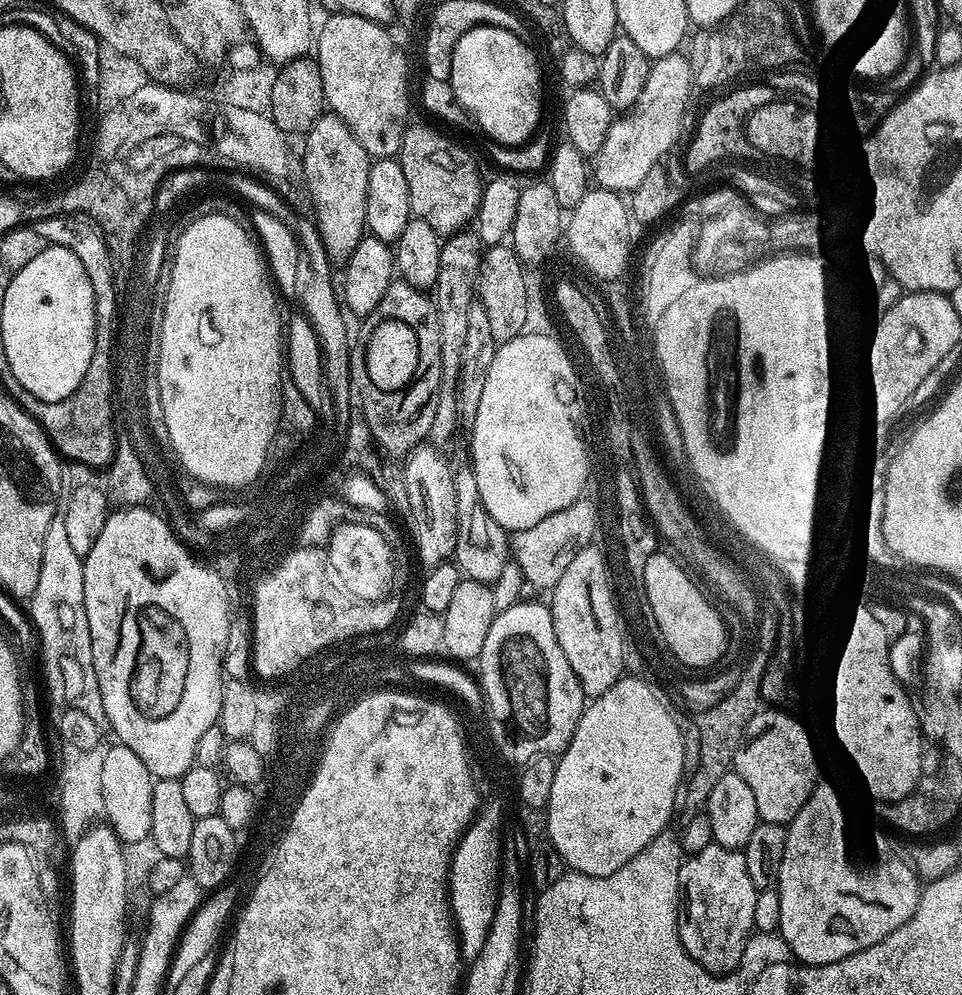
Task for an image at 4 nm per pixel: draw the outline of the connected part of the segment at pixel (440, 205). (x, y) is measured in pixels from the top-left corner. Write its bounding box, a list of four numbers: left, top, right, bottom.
[398,123,482,238]

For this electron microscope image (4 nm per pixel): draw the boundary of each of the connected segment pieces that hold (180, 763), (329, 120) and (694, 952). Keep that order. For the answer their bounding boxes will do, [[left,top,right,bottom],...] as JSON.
[[83,508,228,780],[301,112,371,262],[676,842,758,974]]

